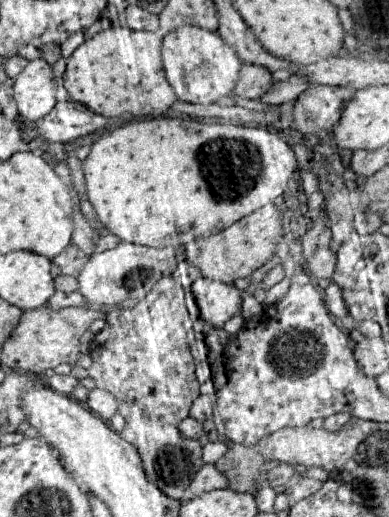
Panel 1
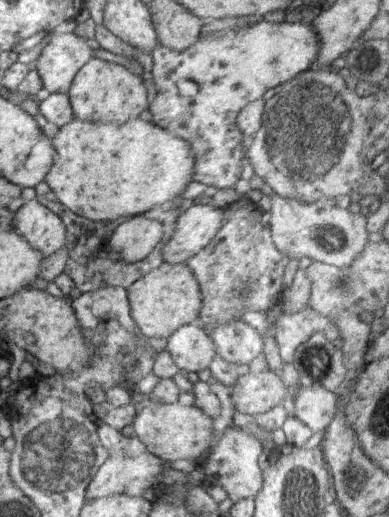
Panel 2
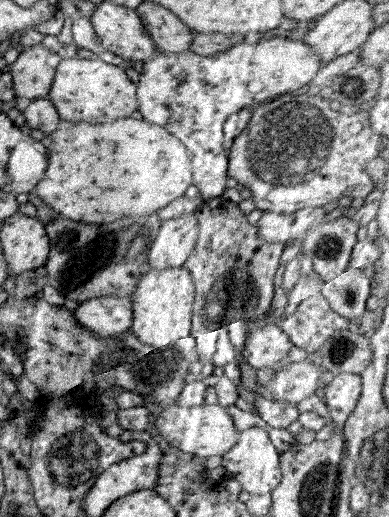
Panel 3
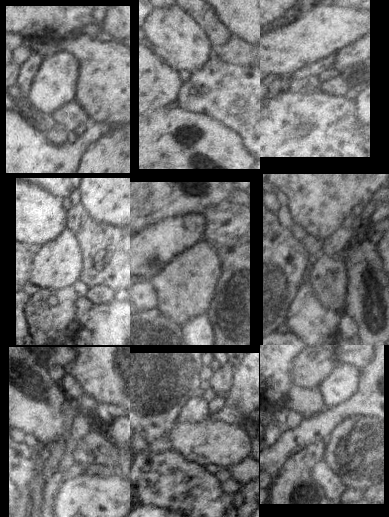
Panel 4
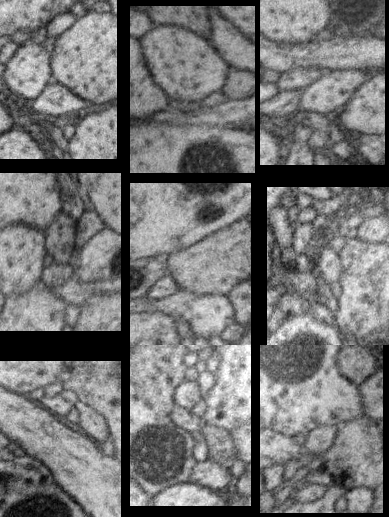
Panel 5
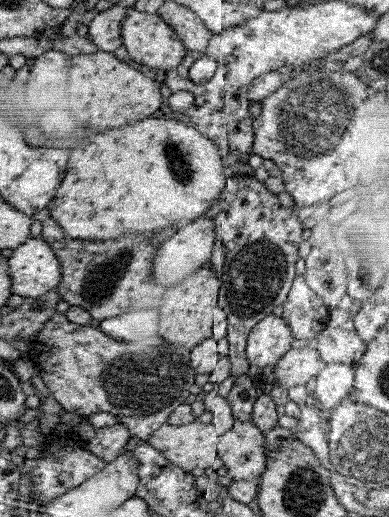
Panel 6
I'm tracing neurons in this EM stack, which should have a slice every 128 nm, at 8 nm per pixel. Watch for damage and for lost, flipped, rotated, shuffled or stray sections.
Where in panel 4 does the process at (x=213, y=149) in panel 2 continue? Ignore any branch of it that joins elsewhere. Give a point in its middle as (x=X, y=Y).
(x=238, y=96)

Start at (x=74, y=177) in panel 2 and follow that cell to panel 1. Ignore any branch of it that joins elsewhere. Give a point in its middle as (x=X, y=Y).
(x=152, y=185)

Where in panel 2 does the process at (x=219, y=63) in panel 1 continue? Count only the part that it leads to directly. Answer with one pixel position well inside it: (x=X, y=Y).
(x=125, y=13)

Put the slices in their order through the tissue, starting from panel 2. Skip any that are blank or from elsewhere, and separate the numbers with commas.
2, 3, 6, 4, 5, 1

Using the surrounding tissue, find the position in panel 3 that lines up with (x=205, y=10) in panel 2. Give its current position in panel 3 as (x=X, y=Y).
(x=187, y=19)

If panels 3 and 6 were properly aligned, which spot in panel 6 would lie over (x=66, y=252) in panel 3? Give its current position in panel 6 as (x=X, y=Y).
(x=80, y=270)

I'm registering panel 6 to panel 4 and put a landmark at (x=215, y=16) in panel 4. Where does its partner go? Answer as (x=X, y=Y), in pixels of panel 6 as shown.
(x=200, y=21)

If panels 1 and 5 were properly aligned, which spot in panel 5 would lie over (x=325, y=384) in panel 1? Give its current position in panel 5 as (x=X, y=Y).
(x=320, y=384)

